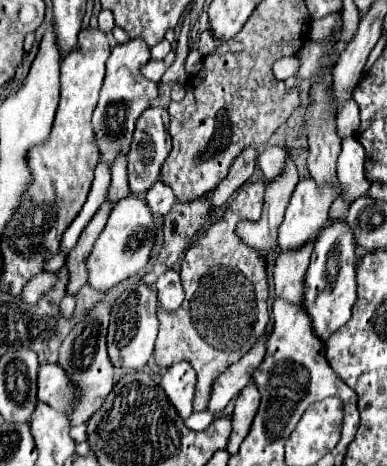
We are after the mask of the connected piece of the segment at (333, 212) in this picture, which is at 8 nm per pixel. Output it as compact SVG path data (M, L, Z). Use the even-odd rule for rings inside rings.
M336 199L331 205L328 221L326 224L331 223L334 219L339 219L345 217L349 211L351 204L349 204L344 199Z

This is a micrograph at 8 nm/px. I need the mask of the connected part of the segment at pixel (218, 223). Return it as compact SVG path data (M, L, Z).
M256 181L252 185L244 185L232 199L230 207L224 211L220 219L216 219L204 233L204 237L192 245L184 259L182 259L182 285L186 291L186 299L182 307L176 311L176 315L168 315L162 309L158 309L160 319L160 331L154 345L154 359L160 367L170 367L178 361L188 361L196 375L196 399L194 399L194 411L208 409L208 397L212 393L212 385L216 383L216 377L224 373L232 363L236 363L242 355L246 355L252 345L266 333L266 325L270 323L270 315L267 300L269 297L268 274L266 260L254 249L248 249L234 233L234 227L240 219L258 219L264 207L264 193L266 185L264 181Z

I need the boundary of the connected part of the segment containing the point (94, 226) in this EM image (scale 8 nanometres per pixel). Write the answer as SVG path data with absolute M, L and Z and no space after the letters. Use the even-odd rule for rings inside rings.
M106 193L100 209L94 213L92 221L86 225L86 229L82 231L78 243L74 245L74 249L70 251L68 255L68 269L70 269L70 283L68 283L68 293L78 293L80 287L88 281L88 267L86 267L86 261L88 261L88 255L92 251L92 245L94 241L98 239L98 233L104 229L106 225L106 219L110 215L110 209L112 209L112 201Z

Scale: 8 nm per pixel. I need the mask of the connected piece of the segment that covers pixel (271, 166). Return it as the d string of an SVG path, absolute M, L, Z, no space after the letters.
M268 145L262 149L258 157L258 165L264 173L264 181L274 181L282 171L288 161L288 151L278 145Z

